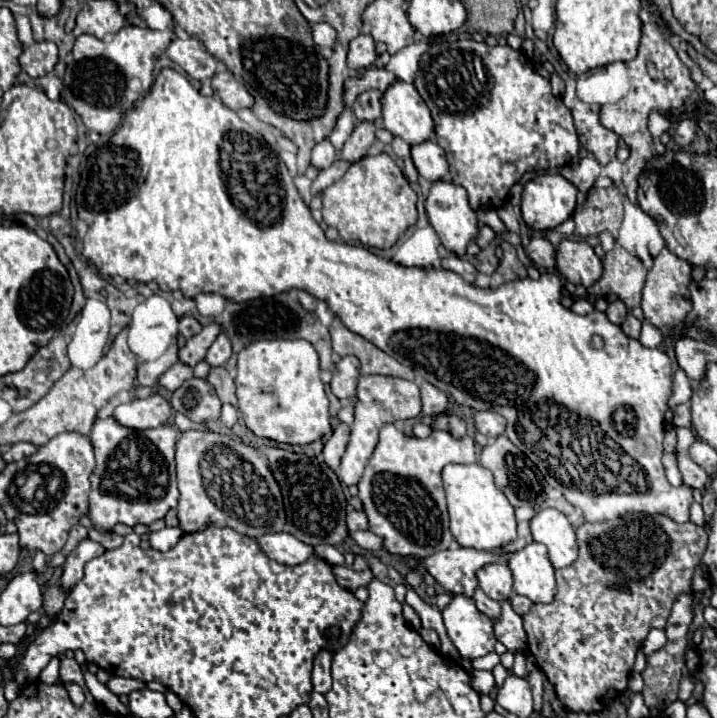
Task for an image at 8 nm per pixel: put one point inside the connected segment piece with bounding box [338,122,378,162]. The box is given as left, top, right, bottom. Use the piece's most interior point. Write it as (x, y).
(362, 138)

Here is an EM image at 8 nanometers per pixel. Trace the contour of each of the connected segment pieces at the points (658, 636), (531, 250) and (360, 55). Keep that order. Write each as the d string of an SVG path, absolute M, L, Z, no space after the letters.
M652 629L642 643L641 650L647 656L659 650L666 644L666 633L664 629Z
M532 238L528 248L528 258L536 264L536 266L542 266L546 270L554 270L556 268L556 248L550 240L546 238Z
M360 34L350 42L348 50L348 66L354 70L366 70L372 66L376 60L376 50L374 50L374 40L368 34Z

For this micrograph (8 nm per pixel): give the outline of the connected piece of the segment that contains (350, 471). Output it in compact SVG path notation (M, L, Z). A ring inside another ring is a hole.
M362 376L358 380L358 390L356 390L358 402L356 402L356 418L352 424L352 434L348 448L342 456L340 464L340 474L338 478L346 484L358 484L364 472L366 462L370 460L376 442L378 442L378 430L386 422L398 422L398 420L408 420L416 418L420 414L422 402L420 402L420 388L414 382L402 380L402 378L380 378L380 376Z

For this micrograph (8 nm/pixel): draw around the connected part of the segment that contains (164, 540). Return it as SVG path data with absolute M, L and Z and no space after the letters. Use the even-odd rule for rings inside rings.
M162 528L162 530L158 530L158 532L150 532L150 538L148 538L148 542L150 542L150 548L152 550L160 550L160 552L166 552L166 550L170 550L178 540L180 540L180 536L182 536L184 532L180 530L180 528Z

